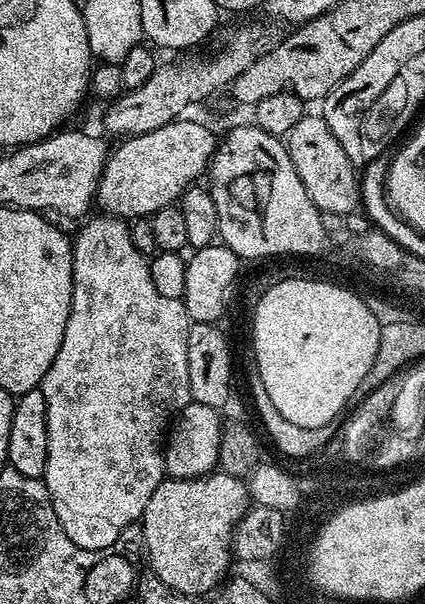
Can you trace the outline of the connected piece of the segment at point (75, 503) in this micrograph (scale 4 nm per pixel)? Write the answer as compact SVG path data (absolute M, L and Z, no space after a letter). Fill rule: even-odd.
M98 214L95 220L89 220L87 219L87 224L79 230L78 237L75 235L72 240L72 310L68 314L68 326L64 326L64 342L60 342L60 350L56 350L56 358L52 366L48 366L48 374L44 374L40 387L48 414L48 462L44 483L56 510L60 531L68 534L68 538L72 538L76 546L100 550L112 546L112 542L116 542L116 538L120 538L126 528L141 521L144 506L148 506L148 498L152 498L152 494L156 494L156 486L162 484L164 437L178 413L192 402L188 382L188 334L192 321L181 300L164 298L164 294L156 290L156 285L152 282L149 259L140 250L136 250L130 232L131 225L125 219Z

